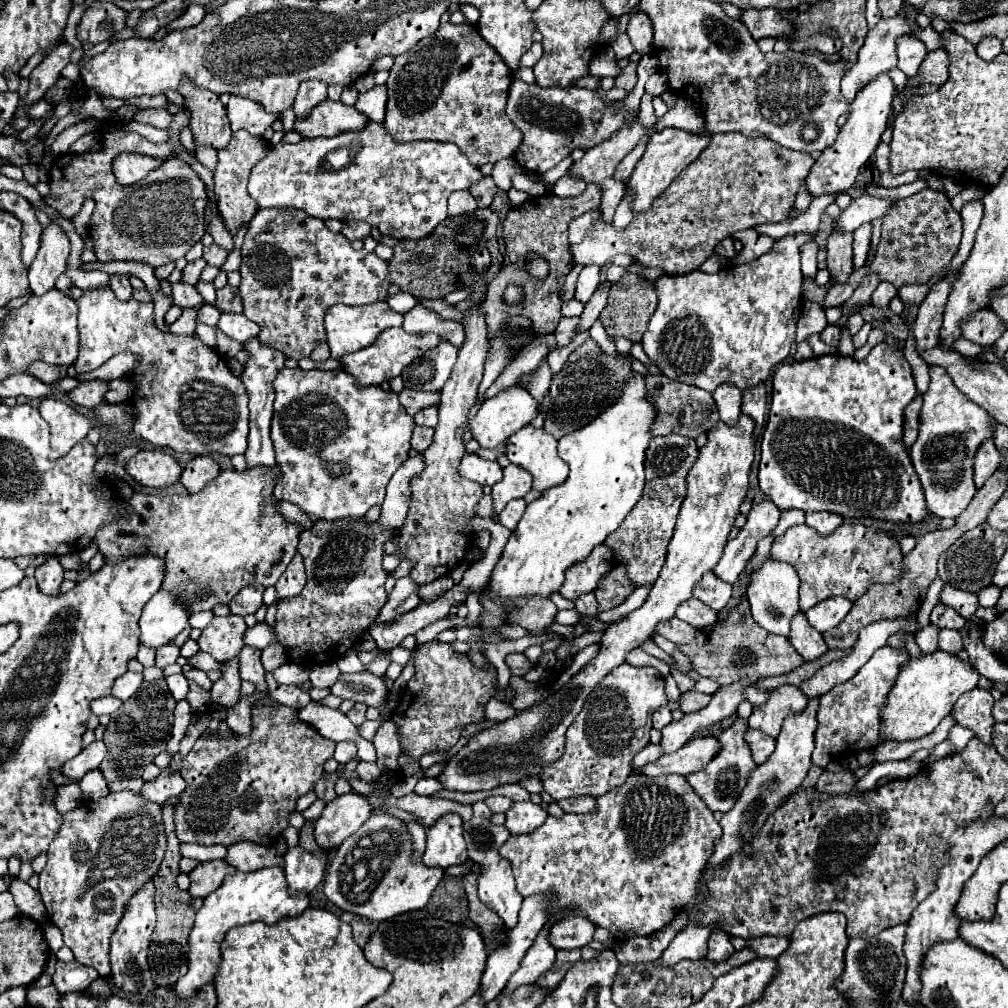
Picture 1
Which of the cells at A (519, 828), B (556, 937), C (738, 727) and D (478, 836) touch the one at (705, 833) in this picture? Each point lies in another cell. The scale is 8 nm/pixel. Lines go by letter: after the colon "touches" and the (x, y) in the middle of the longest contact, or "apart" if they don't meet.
A: touches (532, 831)
B: touches (591, 921)
C: touches (700, 797)
D: touches (511, 867)

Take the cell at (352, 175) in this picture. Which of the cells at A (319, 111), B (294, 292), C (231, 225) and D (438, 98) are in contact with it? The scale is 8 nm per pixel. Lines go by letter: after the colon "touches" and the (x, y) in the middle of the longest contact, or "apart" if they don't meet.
A: touches (338, 133)
B: touches (294, 208)
C: touches (248, 180)
D: touches (432, 140)

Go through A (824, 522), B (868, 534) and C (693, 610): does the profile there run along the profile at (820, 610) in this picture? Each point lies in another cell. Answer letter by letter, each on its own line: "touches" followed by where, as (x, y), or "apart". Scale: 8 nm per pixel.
A: apart
B: touches (827, 598)
C: apart

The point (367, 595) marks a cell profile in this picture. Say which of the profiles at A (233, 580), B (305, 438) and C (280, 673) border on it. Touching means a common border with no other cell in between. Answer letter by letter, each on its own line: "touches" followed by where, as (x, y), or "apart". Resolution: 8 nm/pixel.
A: touches (298, 540)
B: touches (339, 518)
C: touches (299, 664)

